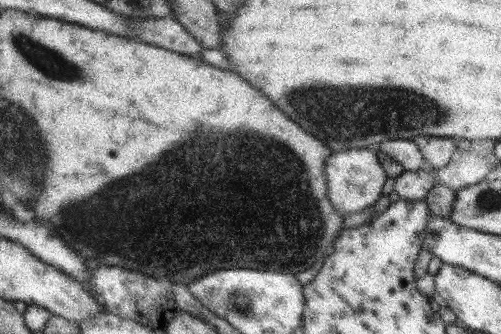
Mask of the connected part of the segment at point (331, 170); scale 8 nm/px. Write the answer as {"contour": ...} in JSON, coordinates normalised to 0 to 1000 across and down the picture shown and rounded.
{"contour":[[[743,443],[663,458],[647,485],[653,587],[677,647],[697,647],[743,617],[760,584],[760,560],[774,533]]]}

